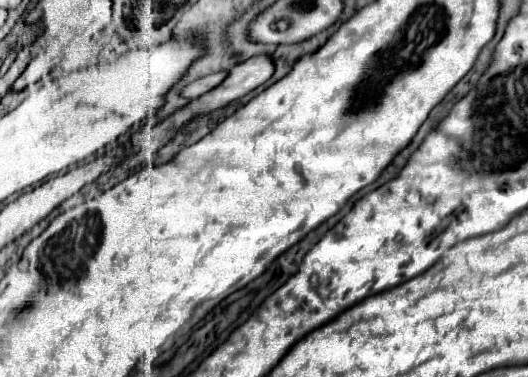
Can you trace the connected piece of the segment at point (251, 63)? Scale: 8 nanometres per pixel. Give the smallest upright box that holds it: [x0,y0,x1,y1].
[198,54,274,116]

